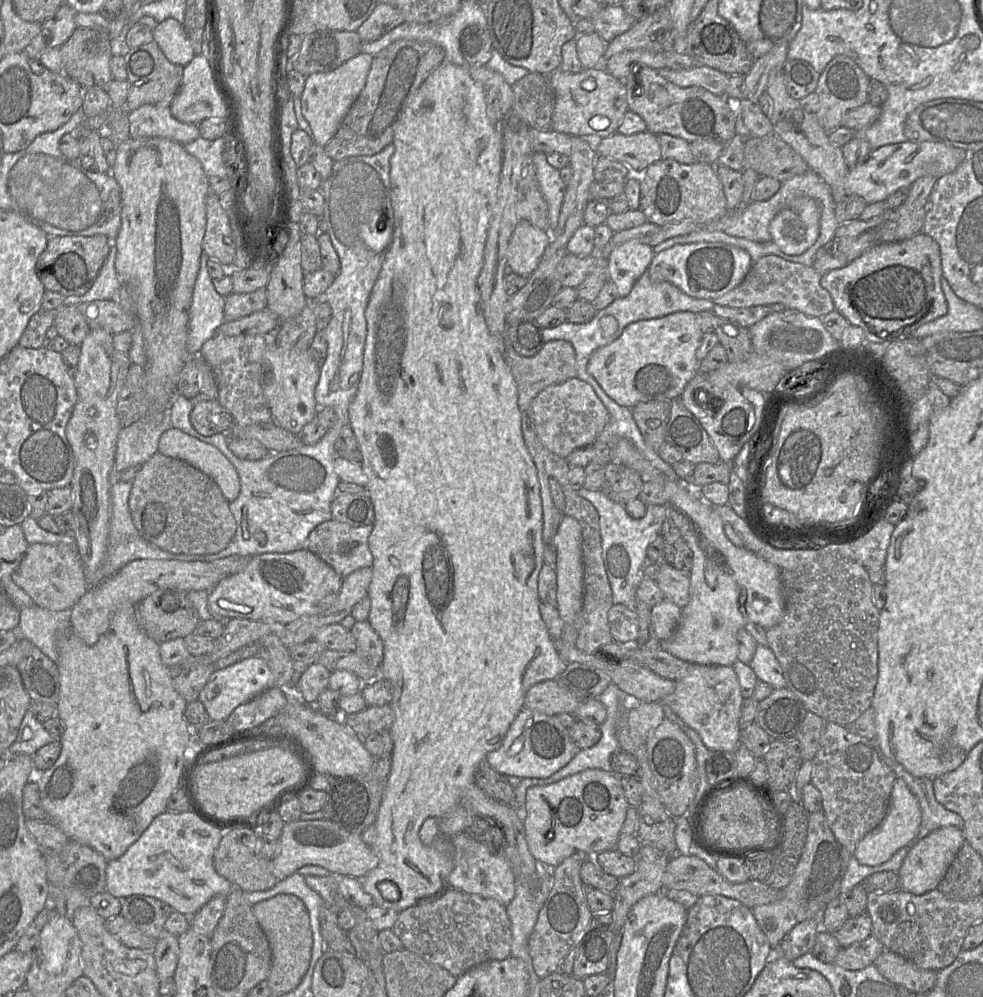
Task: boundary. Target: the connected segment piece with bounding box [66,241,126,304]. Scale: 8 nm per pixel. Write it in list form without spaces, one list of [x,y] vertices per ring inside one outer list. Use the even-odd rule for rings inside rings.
[[[110,241],[110,252],[92,287],[83,295],[66,297],[67,303],[80,304],[95,300],[105,300],[118,297],[121,286],[126,294],[126,287],[122,284],[115,269],[117,249],[114,241]]]

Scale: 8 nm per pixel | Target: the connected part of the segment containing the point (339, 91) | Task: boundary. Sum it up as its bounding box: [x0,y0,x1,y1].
[300,52,372,147]

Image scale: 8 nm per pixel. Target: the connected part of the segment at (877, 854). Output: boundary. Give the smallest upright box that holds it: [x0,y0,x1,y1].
[853,778,921,866]

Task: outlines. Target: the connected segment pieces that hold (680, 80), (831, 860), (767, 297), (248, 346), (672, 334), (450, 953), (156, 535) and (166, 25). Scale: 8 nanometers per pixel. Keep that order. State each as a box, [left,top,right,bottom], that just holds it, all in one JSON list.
[[658,65,728,97],[752,811,853,948],[715,255,835,318],[199,333,272,425],[587,311,703,408],[392,888,512,977],[129,452,236,555],[153,18,195,66]]

